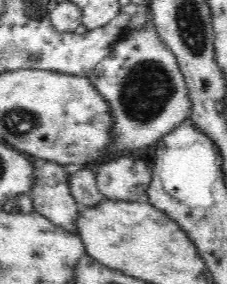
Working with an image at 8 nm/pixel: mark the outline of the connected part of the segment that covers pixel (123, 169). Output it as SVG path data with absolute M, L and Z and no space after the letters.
M122 155L98 166L95 175L96 186L104 198L126 202L145 200L153 179L146 162L135 160L132 155Z

